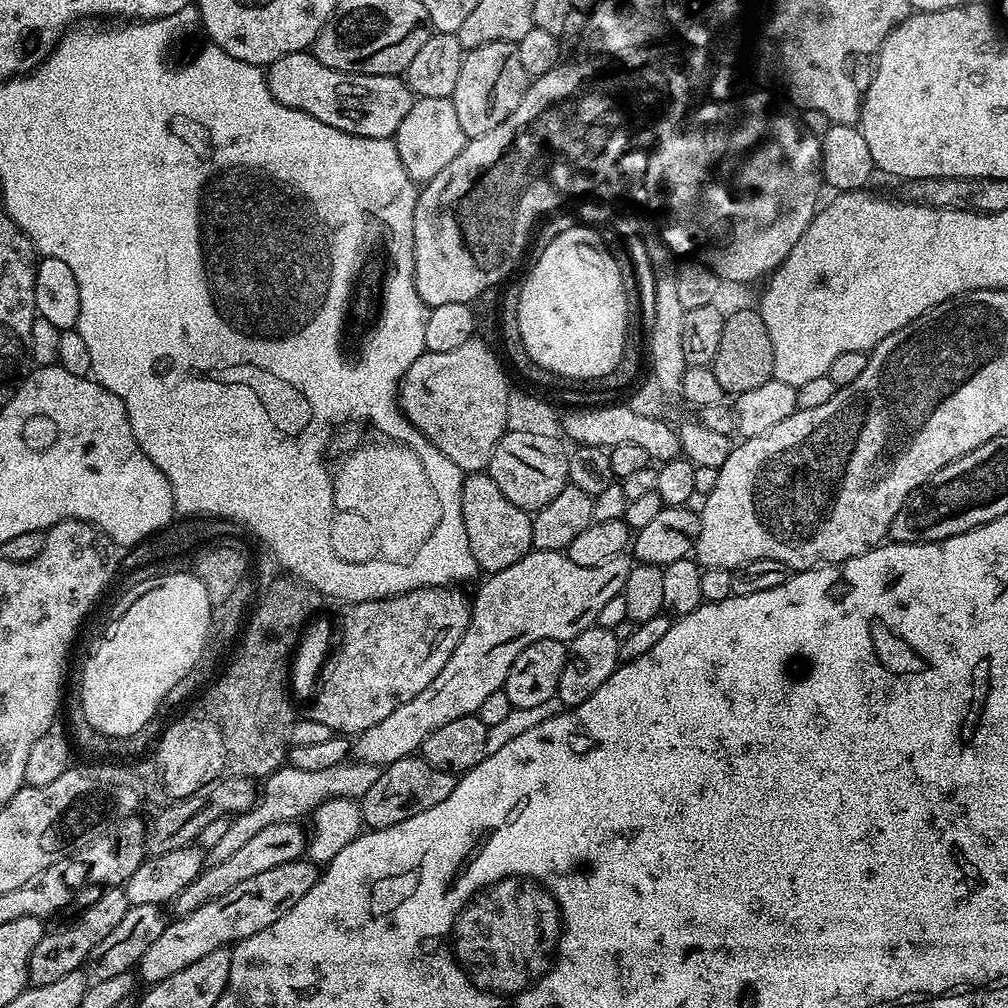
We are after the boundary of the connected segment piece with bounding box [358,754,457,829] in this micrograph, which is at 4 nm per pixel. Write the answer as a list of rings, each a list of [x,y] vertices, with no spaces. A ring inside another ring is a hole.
[[[419,755],[407,756],[387,765],[378,782],[358,800],[360,819],[369,829],[398,826],[398,822],[406,822],[406,818],[414,818],[414,814],[422,814],[422,810],[430,810],[438,806],[438,802],[450,798],[450,790],[454,790],[456,782],[457,777],[434,770],[434,766],[427,764]]]

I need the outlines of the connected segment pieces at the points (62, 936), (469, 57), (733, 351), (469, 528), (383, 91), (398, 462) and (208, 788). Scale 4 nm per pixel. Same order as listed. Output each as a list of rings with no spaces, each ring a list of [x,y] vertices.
[[[108,886],[104,892],[73,924],[68,924],[65,928],[49,927],[45,931],[44,937],[34,946],[34,954],[30,954],[28,963],[28,982],[32,986],[46,986],[49,982],[58,982],[58,978],[66,978],[66,974],[79,972],[85,967],[88,955],[122,922],[122,917],[130,907],[128,895],[120,886]]]
[[[490,42],[486,46],[467,49],[462,71],[458,73],[458,82],[454,85],[454,94],[451,96],[465,137],[481,136],[494,130],[494,126],[506,122],[506,118],[514,114],[518,102],[522,102],[522,94],[529,83],[526,70],[522,70],[522,62],[518,62],[515,44]]]
[[[755,307],[740,308],[737,312],[728,312],[722,326],[722,342],[718,342],[718,354],[714,354],[711,365],[718,386],[726,394],[739,394],[762,386],[762,382],[773,379],[774,346],[770,342],[770,330],[762,322]]]
[[[487,471],[465,475],[462,486],[462,522],[466,522],[466,538],[470,538],[470,550],[476,559],[477,569],[491,574],[514,566],[532,546],[532,516],[523,512],[502,490]]]
[[[311,51],[291,52],[267,65],[268,85],[282,106],[290,106],[362,138],[395,137],[402,118],[406,118],[414,99],[407,79],[400,76],[367,76],[357,72],[339,72],[322,66]]]
[[[380,443],[384,444],[364,444],[357,456],[345,458],[344,468],[335,469],[332,493],[344,508],[356,508],[372,524],[372,532],[380,536],[384,556],[392,560],[393,567],[411,569],[423,559],[424,549],[434,540],[436,520],[444,511],[442,504],[436,504],[432,488],[428,488],[430,480],[424,480],[424,472],[416,464],[416,454],[403,444]]]
[[[222,776],[200,787],[192,796],[168,804],[144,829],[144,847],[149,855],[161,856],[172,850],[189,847],[215,819],[229,818],[243,814],[257,802],[258,788],[255,781],[247,776]]]

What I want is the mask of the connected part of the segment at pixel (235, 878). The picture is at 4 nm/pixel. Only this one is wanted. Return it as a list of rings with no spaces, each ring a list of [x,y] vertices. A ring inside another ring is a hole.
[[[297,821],[274,822],[273,825],[263,827],[254,838],[248,839],[243,847],[235,851],[230,858],[225,859],[218,865],[205,867],[199,875],[176,895],[176,899],[171,901],[170,908],[176,911],[177,917],[190,914],[198,910],[206,902],[214,898],[222,898],[226,890],[234,890],[238,882],[246,882],[246,878],[254,878],[254,874],[262,874],[262,870],[274,870],[274,866],[282,866],[286,862],[294,862],[301,859],[306,852],[306,836],[300,833]]]

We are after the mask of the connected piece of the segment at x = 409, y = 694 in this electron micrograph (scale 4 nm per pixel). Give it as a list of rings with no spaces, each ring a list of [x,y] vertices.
[[[459,587],[415,588],[403,592],[401,596],[391,596],[385,600],[371,600],[347,605],[344,612],[344,625],[338,628],[338,643],[334,651],[321,666],[315,693],[311,697],[307,719],[330,726],[333,734],[343,734],[349,738],[378,726],[382,718],[390,718],[398,706],[410,702],[450,662],[454,646],[462,642],[462,634],[470,626],[472,606],[469,597],[464,597]]]

